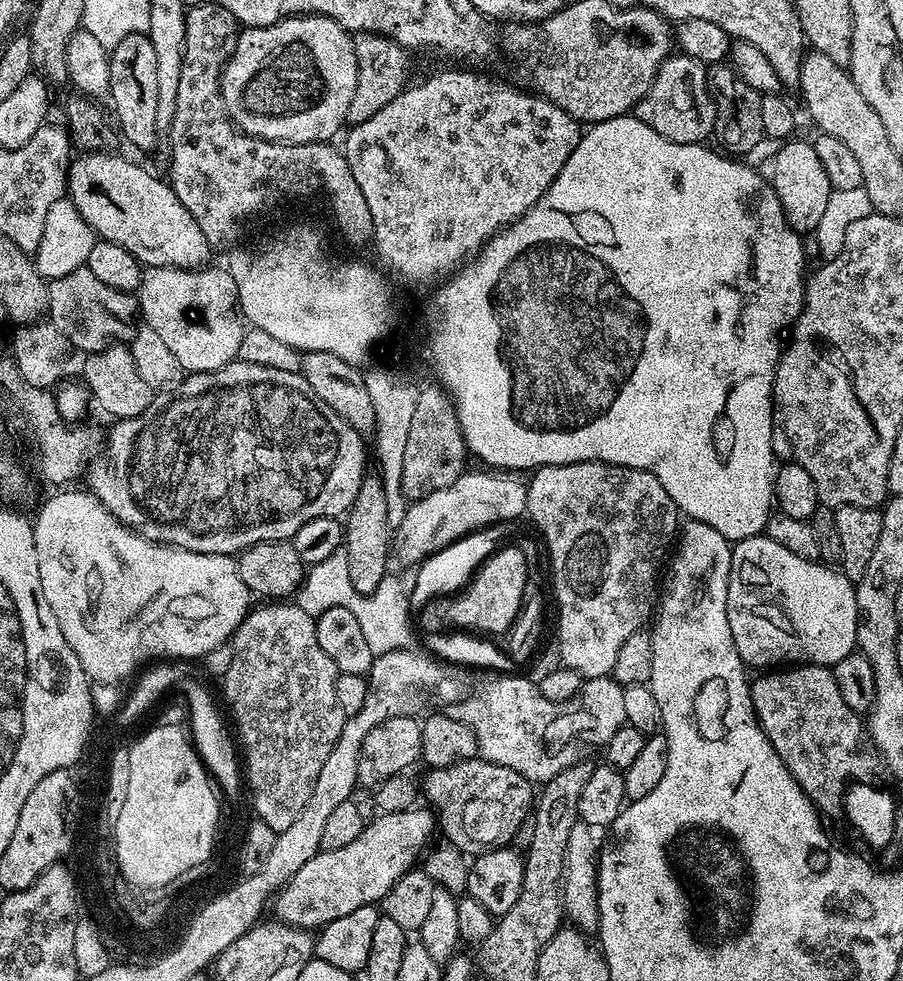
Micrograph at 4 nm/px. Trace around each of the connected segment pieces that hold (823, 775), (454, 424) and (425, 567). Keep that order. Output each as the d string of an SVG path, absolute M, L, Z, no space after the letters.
M801 664L788 666L783 670L772 670L751 681L752 705L758 722L770 738L778 758L790 770L790 774L802 786L802 790L816 805L821 817L836 816L844 812L844 793L846 785L857 778L864 778L872 760L864 753L866 748L866 724L861 713L850 710L842 698L842 690L834 678L832 668L823 664Z
M443 387L420 388L416 393L416 405L410 421L410 438L406 438L406 452L402 466L400 490L405 501L420 500L434 490L450 486L466 471L464 456L464 435L460 432L460 423L456 417L456 408L452 398Z
M504 521L489 525L487 528L482 528L468 536L464 536L462 539L454 541L450 546L444 547L442 550L428 556L415 571L417 572L416 578L414 584L411 584L409 589L409 609L418 612L418 609L432 599L435 601L436 599L444 598L461 591L471 580L476 569L504 541L507 541L504 539L514 535L518 527L520 526L517 521Z

